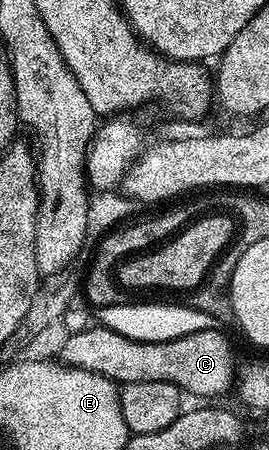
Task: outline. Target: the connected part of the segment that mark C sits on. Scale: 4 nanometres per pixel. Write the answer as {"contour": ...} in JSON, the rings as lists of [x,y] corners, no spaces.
{"contour":[[[104,325],[92,326],[64,336],[62,364],[105,375],[120,386],[138,381],[168,381],[184,394],[192,393],[195,397],[219,397],[236,384],[237,360],[231,354],[226,335],[219,329],[195,331],[169,342],[137,342]]]}

